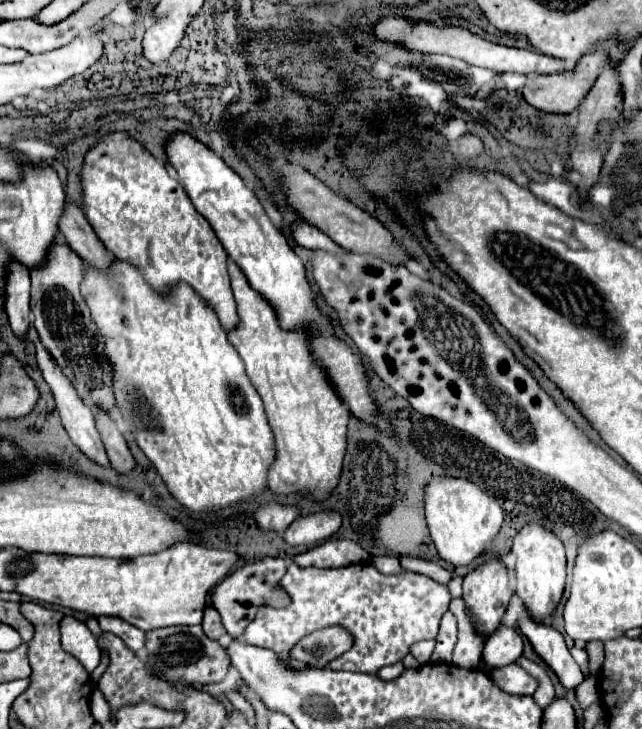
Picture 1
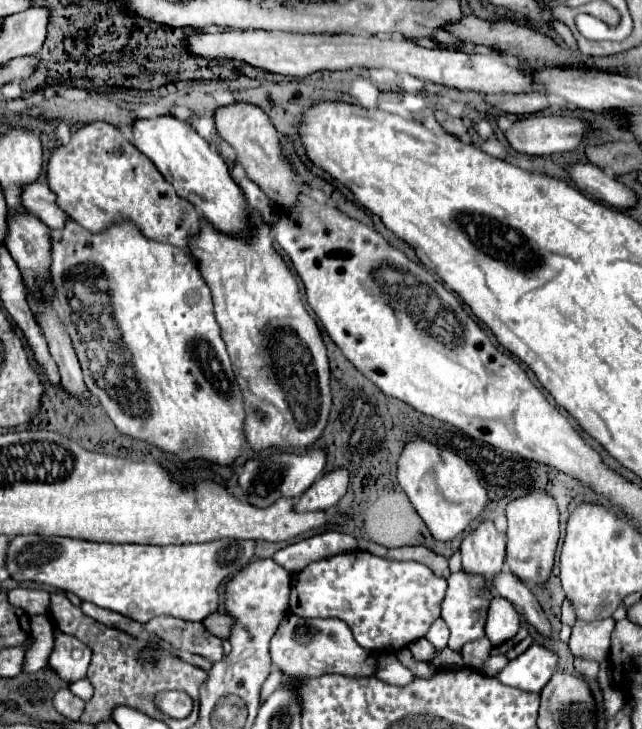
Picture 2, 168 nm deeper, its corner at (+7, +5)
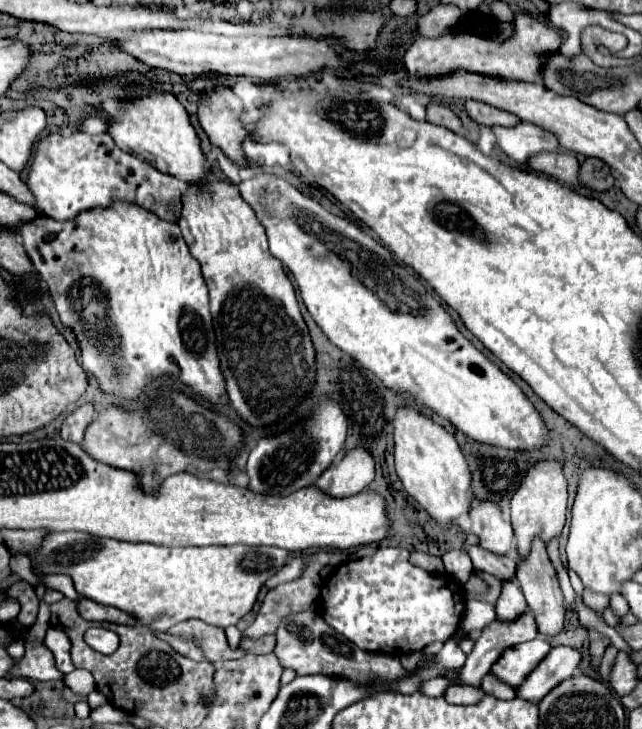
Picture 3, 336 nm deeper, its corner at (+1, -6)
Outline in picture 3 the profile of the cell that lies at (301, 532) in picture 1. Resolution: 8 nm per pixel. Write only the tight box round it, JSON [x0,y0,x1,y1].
[315,449,375,497]

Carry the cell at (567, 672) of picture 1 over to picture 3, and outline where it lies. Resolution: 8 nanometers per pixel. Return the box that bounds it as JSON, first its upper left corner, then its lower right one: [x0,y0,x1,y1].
[469,545,517,581]

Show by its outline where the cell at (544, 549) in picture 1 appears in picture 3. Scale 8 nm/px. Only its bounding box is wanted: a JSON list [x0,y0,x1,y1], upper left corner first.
[511,461,567,559]

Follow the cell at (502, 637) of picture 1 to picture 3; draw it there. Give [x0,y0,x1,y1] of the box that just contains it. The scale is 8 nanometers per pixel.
[495,583,527,623]

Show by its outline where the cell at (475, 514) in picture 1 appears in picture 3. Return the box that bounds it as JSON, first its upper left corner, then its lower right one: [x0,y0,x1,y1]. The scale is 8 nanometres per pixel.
[395,409,475,529]

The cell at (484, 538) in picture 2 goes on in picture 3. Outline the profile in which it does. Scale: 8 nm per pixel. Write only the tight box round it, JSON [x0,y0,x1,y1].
[471,501,513,555]

